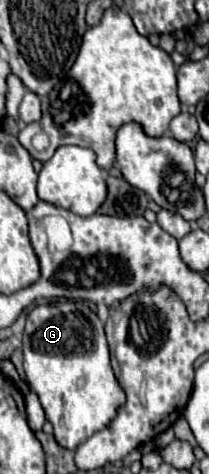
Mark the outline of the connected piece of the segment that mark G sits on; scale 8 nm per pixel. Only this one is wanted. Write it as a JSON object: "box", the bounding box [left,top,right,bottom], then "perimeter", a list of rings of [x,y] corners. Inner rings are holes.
{"box":[24,302,124,448],"perimeter":[[[50,302],[36,306],[24,330],[24,370],[38,394],[60,446],[76,448],[112,422],[124,404],[124,392],[112,372],[110,352],[100,318],[82,302]]]}

